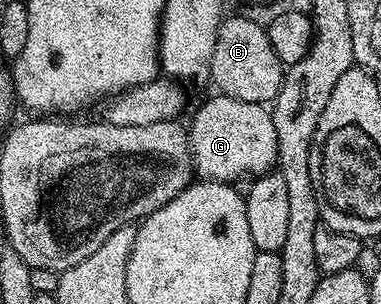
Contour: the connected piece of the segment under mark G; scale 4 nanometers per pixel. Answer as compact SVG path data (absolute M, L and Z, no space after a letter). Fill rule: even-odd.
M214 93L198 107L194 120L188 123L190 136L190 158L194 160L194 170L203 180L233 184L234 179L242 179L245 175L257 177L275 170L278 161L278 137L274 116L269 106L252 101L236 101L236 97L228 97Z

